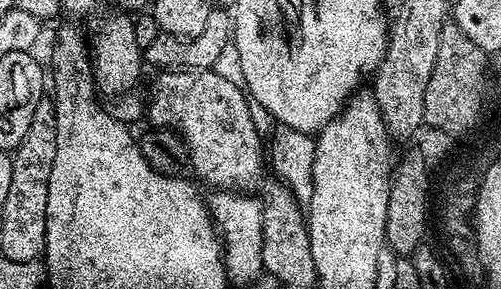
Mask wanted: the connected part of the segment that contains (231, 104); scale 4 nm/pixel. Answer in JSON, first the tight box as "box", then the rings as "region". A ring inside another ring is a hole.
{"box":[147,68,267,191],"region":[[[174,68],[172,71],[158,72],[153,81],[153,101],[147,105],[147,121],[153,127],[168,127],[180,134],[188,149],[188,168],[197,172],[198,182],[206,181],[214,190],[257,191],[267,168],[267,153],[261,150],[261,133],[253,122],[253,113],[249,110],[250,98],[242,86],[223,79],[216,68],[187,69]]]}

